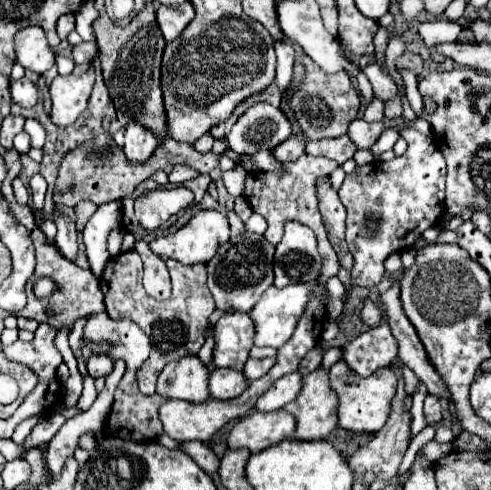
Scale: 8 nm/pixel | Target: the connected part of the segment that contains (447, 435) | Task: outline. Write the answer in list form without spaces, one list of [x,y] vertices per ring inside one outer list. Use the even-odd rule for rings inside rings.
[[[440,422],[432,425],[435,429],[434,440],[439,443],[453,443],[455,437],[452,431],[448,428],[443,427]]]

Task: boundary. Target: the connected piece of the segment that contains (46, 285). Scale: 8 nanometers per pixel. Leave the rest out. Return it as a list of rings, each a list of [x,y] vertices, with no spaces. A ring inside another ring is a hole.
[[[41,278],[39,282],[35,282],[35,296],[37,298],[47,298],[53,292],[55,292],[55,282],[51,278]]]

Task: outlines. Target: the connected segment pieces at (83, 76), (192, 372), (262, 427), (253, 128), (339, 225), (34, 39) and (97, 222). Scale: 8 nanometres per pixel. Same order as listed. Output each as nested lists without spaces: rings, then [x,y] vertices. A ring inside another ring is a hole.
[[[89,62],[75,66],[75,70],[69,76],[57,76],[51,82],[49,92],[53,100],[53,124],[65,128],[81,116],[81,112],[87,108],[93,82],[95,68]]]
[[[187,356],[177,362],[169,362],[157,378],[155,394],[163,398],[177,398],[199,404],[209,398],[207,376],[209,370],[199,362],[197,356]]]
[[[257,410],[239,420],[227,436],[227,446],[231,450],[247,448],[257,454],[281,440],[289,440],[295,434],[295,418],[285,410],[259,414]]]
[[[257,102],[233,124],[227,134],[229,148],[243,154],[253,154],[257,150],[273,150],[279,142],[291,136],[291,122],[281,112],[281,108],[269,102]]]
[[[325,178],[323,182],[319,182],[319,210],[323,214],[323,222],[325,228],[329,232],[329,240],[339,256],[339,262],[343,268],[351,270],[353,268],[353,256],[347,250],[347,242],[345,242],[345,208],[343,202],[339,200],[337,192],[331,188],[329,178]]]
[[[27,26],[15,36],[15,56],[17,64],[35,74],[45,74],[55,64],[55,54],[51,52],[43,30],[37,26]]]
[[[107,202],[97,208],[97,212],[89,218],[83,230],[83,244],[91,272],[99,278],[107,260],[111,258],[107,252],[107,234],[117,228],[121,222],[121,206],[119,202]]]

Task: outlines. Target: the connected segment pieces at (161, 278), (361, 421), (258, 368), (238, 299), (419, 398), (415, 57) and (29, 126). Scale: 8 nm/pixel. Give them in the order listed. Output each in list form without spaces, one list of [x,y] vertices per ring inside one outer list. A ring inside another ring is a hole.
[[[137,241],[134,250],[140,255],[143,263],[142,284],[147,294],[156,300],[166,300],[172,293],[171,279],[166,265],[161,265],[161,258],[151,252],[149,244]]]
[[[337,362],[329,370],[329,386],[335,390],[339,398],[339,408],[337,408],[337,426],[343,430],[351,430],[357,434],[363,432],[377,432],[381,430],[383,422],[387,420],[387,406],[391,398],[395,396],[395,386],[397,386],[397,376],[391,372],[391,368],[379,368],[375,374],[369,378],[357,378],[357,374],[351,374],[343,362]]]
[[[249,358],[245,362],[245,368],[243,368],[243,376],[251,382],[251,380],[257,380],[261,378],[263,374],[267,374],[267,370],[271,370],[271,366],[275,364],[275,358],[263,358],[263,360],[257,360],[257,358]]]
[[[245,232],[219,246],[217,254],[207,264],[207,286],[221,312],[249,312],[259,302],[261,294],[273,284],[273,252],[275,246],[253,232]]]
[[[420,381],[417,394],[413,394],[413,406],[411,406],[411,438],[415,434],[419,434],[425,426],[427,426],[427,420],[425,420],[425,414],[423,414],[423,400],[427,396],[426,386]]]
[[[403,52],[397,60],[395,60],[395,68],[397,72],[407,68],[411,72],[415,72],[415,76],[419,76],[423,72],[423,58],[419,54],[413,54],[413,52]]]
[[[29,118],[25,122],[25,132],[31,136],[31,148],[43,148],[43,144],[45,144],[45,128],[37,120]]]

